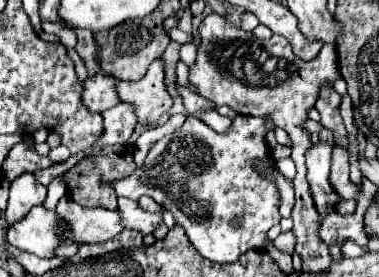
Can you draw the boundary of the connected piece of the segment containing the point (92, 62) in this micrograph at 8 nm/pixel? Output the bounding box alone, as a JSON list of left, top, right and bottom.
[74,29,100,75]

